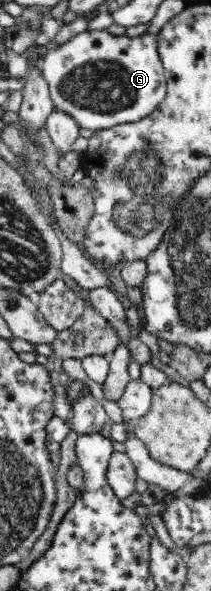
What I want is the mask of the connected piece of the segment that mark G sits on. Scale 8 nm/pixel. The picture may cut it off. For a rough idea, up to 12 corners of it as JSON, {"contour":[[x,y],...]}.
{"contour":[[78,33],[45,52],[81,128],[140,122],[167,96],[157,38]]}

